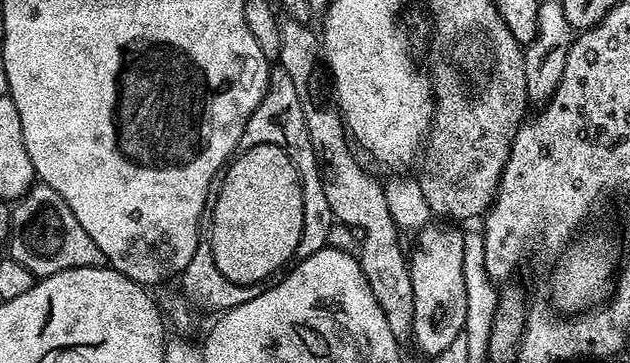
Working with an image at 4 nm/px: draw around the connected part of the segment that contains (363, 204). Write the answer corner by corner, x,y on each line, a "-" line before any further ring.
284,17
279,27
281,52
277,62
282,70
289,72
289,80
293,80
293,88
297,88
297,96
301,96
303,101
305,124
309,128
309,140
315,149
315,159
319,161
319,173
323,175
323,187
325,197
329,200
329,208
333,208
336,223
343,223
361,235
361,249
357,257
365,272
365,280
369,280
369,289
377,304
381,304
381,312
385,312
385,320
396,340
401,344
410,343
413,328
411,263
408,251
403,251
403,246
399,243
401,231
393,216
389,216
389,204
383,191
384,183
378,182
359,163
360,155
348,135
342,114
334,105
326,106
314,90
315,69
321,66
320,35
316,31
314,34
308,23
289,17

